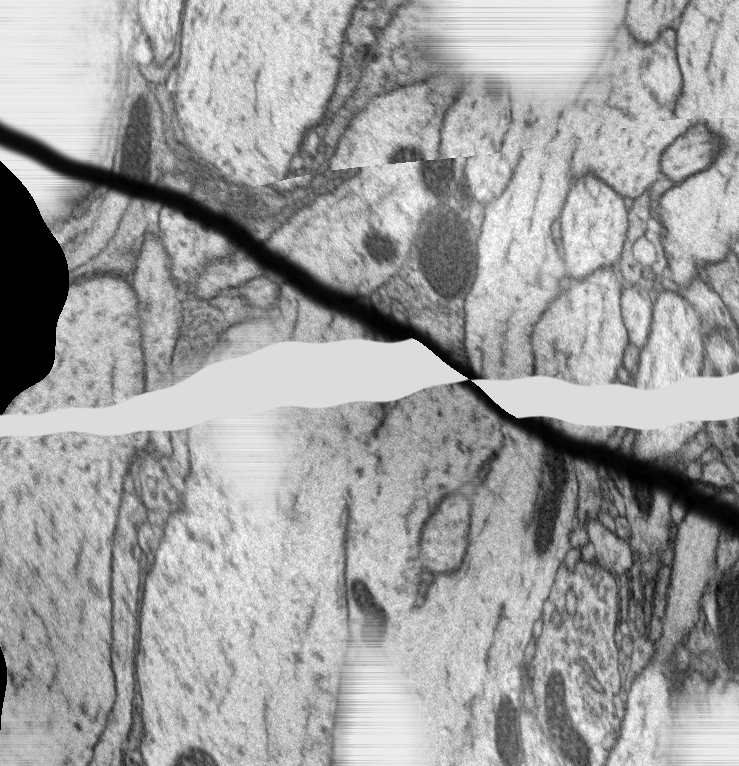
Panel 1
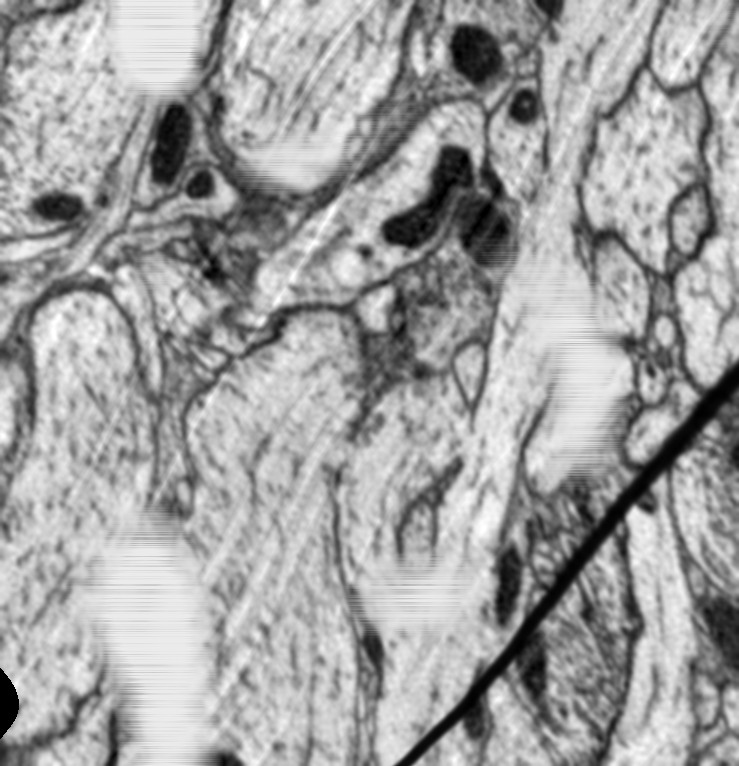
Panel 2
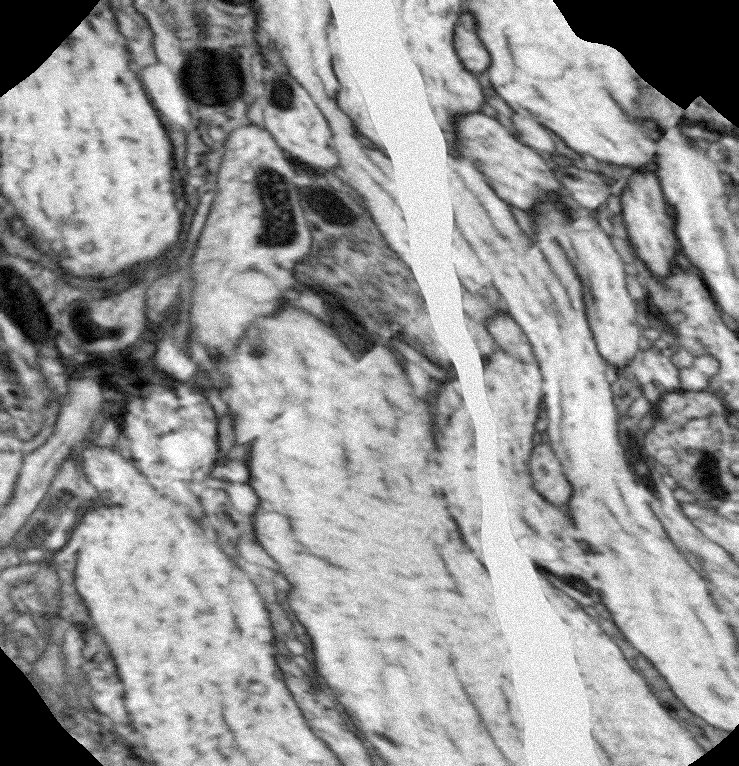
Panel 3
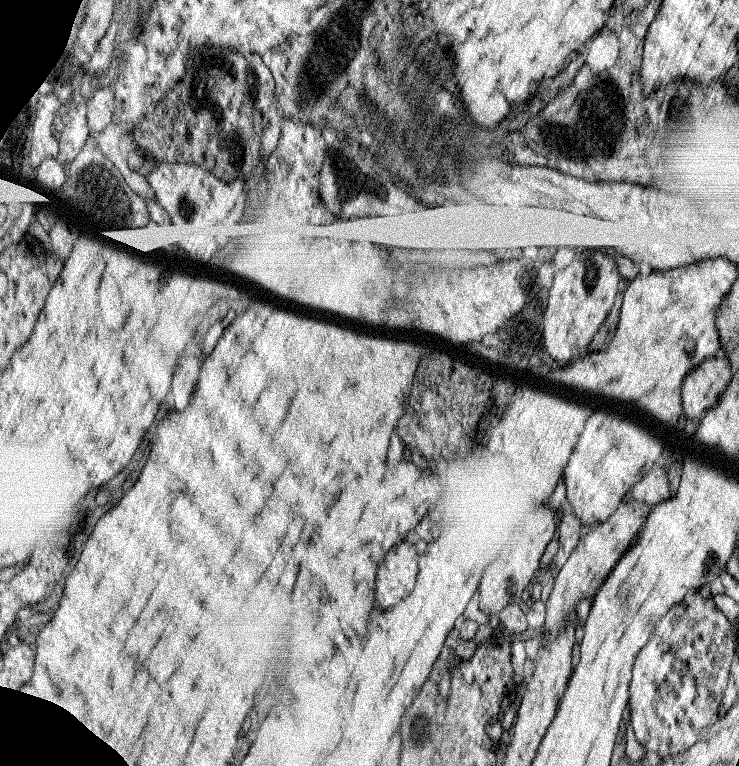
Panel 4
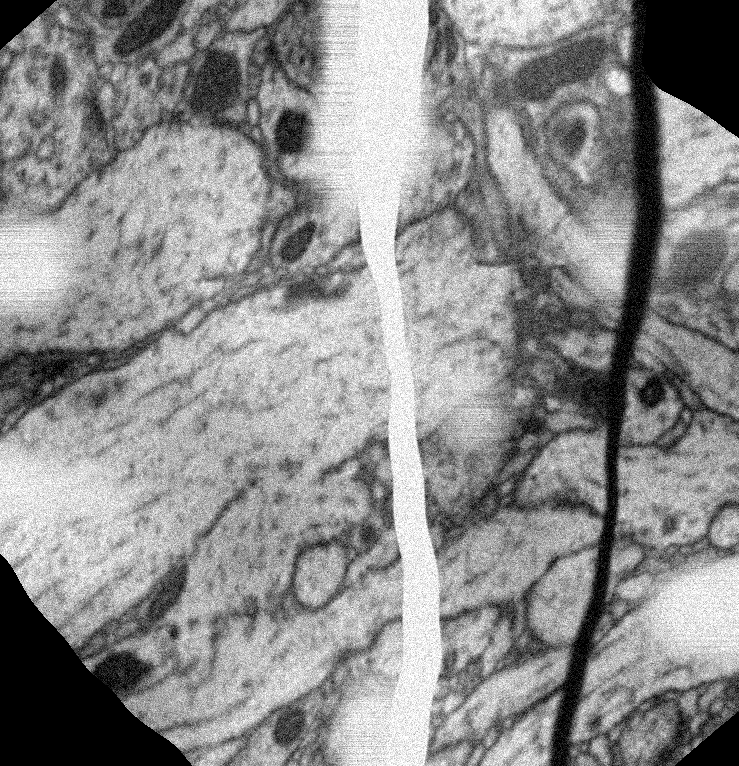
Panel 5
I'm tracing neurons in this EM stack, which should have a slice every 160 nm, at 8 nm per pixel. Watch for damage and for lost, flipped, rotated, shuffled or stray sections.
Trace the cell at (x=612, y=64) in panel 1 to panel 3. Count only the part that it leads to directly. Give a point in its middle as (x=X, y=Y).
(x=411, y=27)

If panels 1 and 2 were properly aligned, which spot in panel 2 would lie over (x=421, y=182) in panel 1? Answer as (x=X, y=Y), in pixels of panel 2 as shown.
(x=436, y=160)

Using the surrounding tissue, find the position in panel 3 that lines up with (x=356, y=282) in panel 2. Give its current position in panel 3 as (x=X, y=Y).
(x=256, y=296)

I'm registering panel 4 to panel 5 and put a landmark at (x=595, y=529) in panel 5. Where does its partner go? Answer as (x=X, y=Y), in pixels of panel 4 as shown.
(x=582, y=420)

